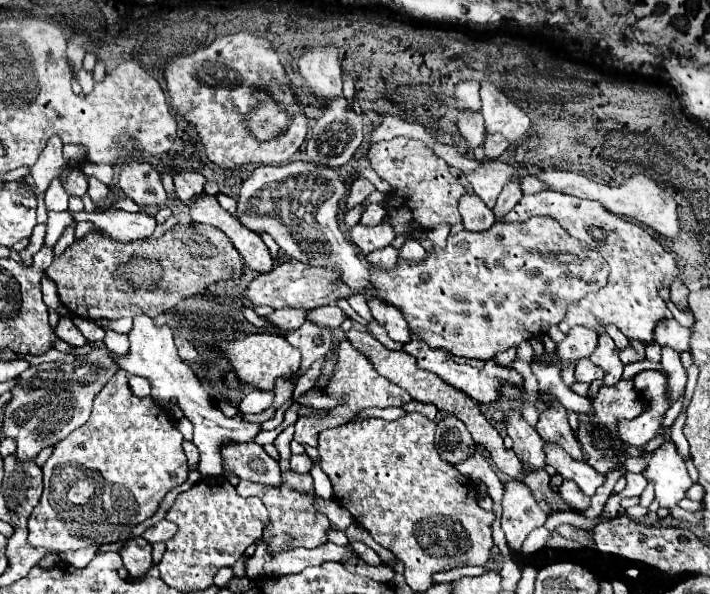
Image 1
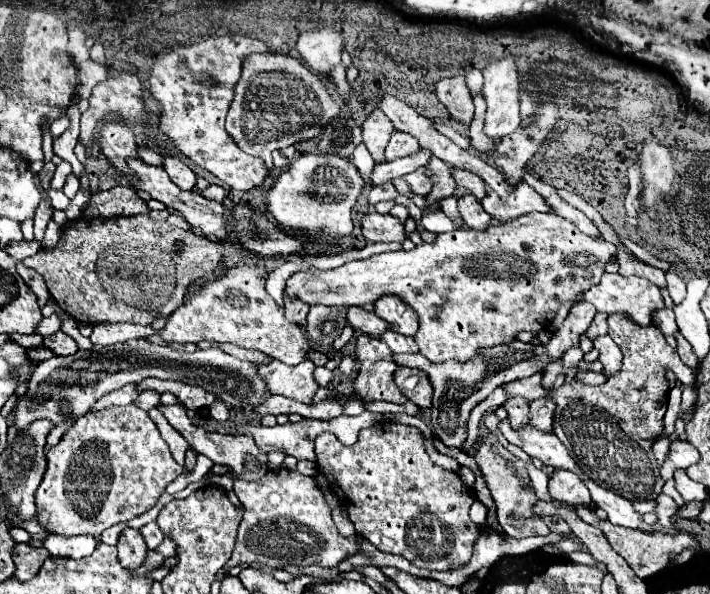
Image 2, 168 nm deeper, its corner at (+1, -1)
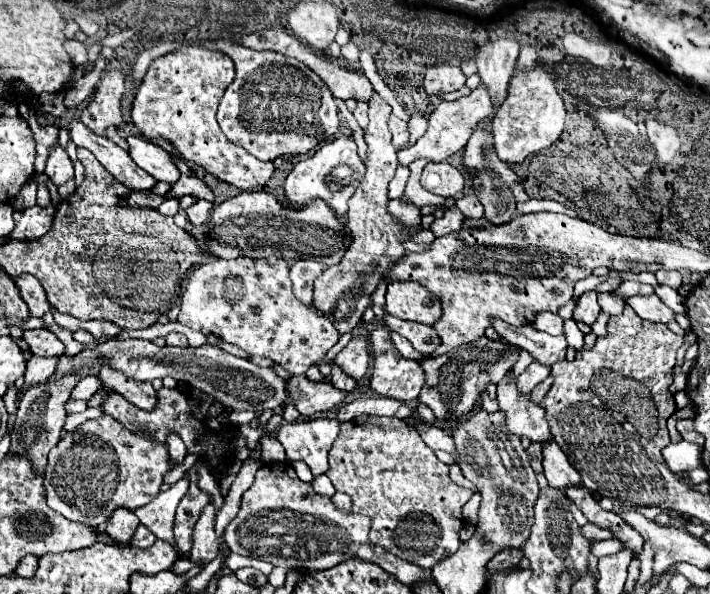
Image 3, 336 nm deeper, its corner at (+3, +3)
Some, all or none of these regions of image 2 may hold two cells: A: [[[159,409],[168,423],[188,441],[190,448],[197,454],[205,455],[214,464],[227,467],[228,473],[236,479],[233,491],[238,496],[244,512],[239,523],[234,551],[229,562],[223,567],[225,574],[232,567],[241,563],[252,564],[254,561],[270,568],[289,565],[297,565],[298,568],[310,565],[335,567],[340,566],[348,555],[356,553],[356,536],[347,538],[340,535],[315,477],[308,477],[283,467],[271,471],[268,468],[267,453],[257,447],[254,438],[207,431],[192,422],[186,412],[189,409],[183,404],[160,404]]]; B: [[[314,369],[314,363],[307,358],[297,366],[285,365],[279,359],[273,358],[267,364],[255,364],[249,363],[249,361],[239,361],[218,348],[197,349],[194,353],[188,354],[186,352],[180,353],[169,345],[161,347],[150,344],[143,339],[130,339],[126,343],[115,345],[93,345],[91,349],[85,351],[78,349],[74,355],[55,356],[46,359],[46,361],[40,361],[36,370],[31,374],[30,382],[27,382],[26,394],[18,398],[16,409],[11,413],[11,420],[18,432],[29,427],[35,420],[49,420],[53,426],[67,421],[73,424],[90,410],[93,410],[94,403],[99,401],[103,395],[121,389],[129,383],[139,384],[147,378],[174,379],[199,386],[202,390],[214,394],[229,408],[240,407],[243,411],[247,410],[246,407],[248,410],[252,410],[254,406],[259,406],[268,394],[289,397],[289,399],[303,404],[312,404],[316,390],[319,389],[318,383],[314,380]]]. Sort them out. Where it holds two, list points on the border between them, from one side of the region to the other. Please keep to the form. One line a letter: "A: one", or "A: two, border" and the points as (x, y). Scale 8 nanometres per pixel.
A: two, border (270, 471), (255, 481), (236, 480)
B: two, border (256, 364), (257, 373), (265, 383), (269, 393)

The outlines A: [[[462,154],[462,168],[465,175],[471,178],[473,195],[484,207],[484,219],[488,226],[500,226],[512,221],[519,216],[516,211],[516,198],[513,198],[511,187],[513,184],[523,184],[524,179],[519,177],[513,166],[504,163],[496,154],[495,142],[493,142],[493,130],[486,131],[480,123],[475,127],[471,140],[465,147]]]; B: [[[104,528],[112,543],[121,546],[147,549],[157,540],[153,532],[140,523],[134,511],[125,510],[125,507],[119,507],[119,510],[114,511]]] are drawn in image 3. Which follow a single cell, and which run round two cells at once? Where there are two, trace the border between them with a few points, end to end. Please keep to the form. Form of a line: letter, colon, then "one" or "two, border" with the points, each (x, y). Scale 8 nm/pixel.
A: one
B: two, border (141, 524), (133, 531), (128, 542), (129, 545)

